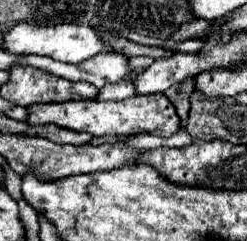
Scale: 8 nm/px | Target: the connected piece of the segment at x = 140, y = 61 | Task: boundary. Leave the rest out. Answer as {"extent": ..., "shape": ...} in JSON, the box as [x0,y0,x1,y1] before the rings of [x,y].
{"extent":[129,56,155,73],"shape":[[[136,56],[136,57],[130,57],[129,59],[129,65],[131,69],[134,70],[134,73],[139,73],[139,71],[145,70],[151,63],[153,63],[155,59],[153,57],[147,57],[147,56]]]}

